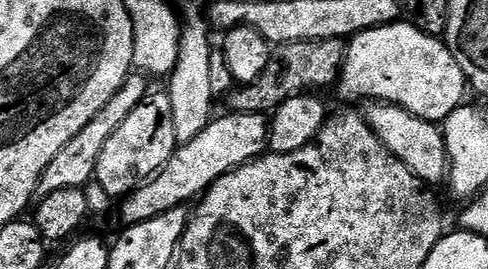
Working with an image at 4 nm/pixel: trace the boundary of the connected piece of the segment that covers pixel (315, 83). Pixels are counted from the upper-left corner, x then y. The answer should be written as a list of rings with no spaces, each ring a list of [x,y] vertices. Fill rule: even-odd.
[[[337,38],[328,40],[302,40],[292,44],[280,44],[272,51],[269,66],[251,84],[240,84],[231,89],[231,95],[226,97],[225,104],[231,112],[245,114],[274,113],[281,102],[291,96],[298,96],[308,90],[323,90],[336,83],[339,71],[343,68],[344,41]]]

